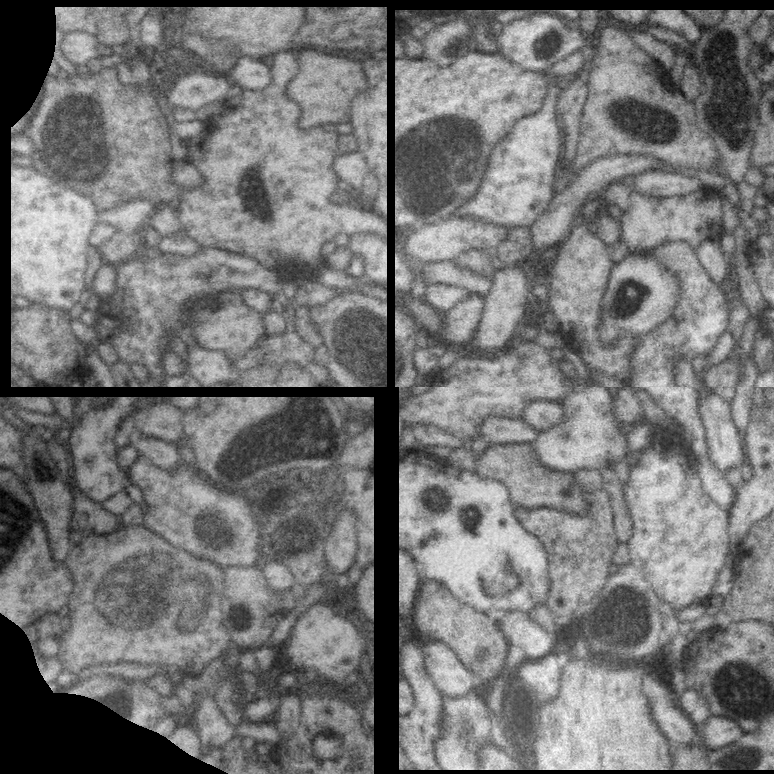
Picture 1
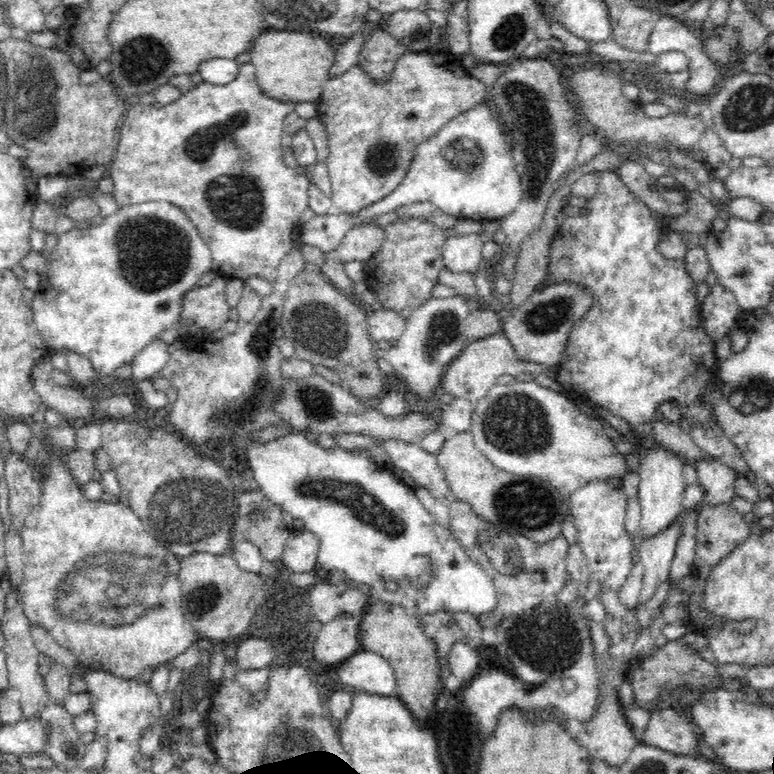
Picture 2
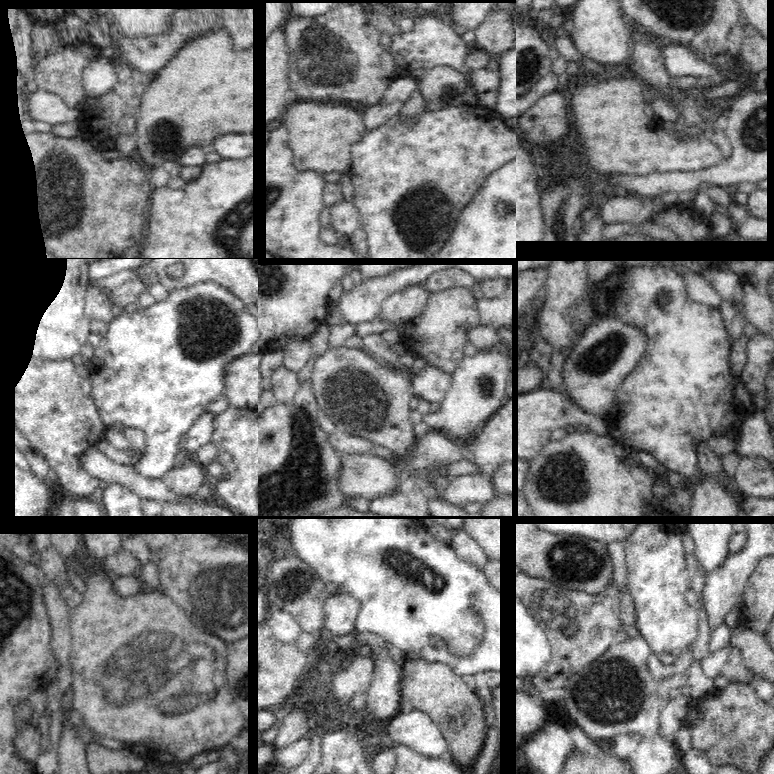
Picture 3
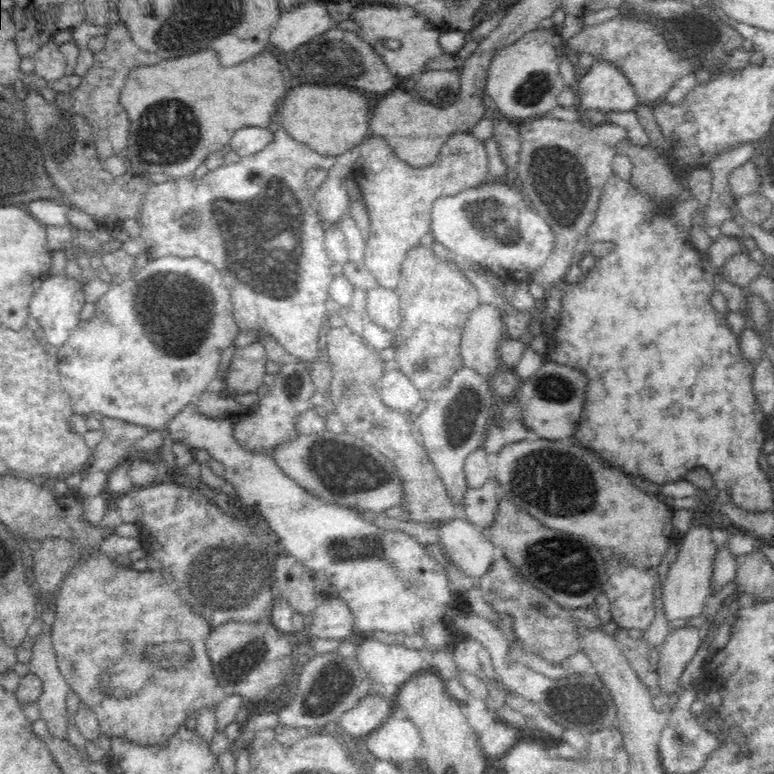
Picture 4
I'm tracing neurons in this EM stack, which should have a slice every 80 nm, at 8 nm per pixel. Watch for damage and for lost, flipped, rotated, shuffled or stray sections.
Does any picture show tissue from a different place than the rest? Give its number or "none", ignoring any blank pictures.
none

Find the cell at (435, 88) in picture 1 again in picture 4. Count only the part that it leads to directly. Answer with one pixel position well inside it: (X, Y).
(400, 197)

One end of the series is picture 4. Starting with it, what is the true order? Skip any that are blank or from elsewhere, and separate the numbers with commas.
4, 2, 3, 1

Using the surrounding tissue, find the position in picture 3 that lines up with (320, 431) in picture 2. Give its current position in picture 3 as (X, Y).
(363, 498)

